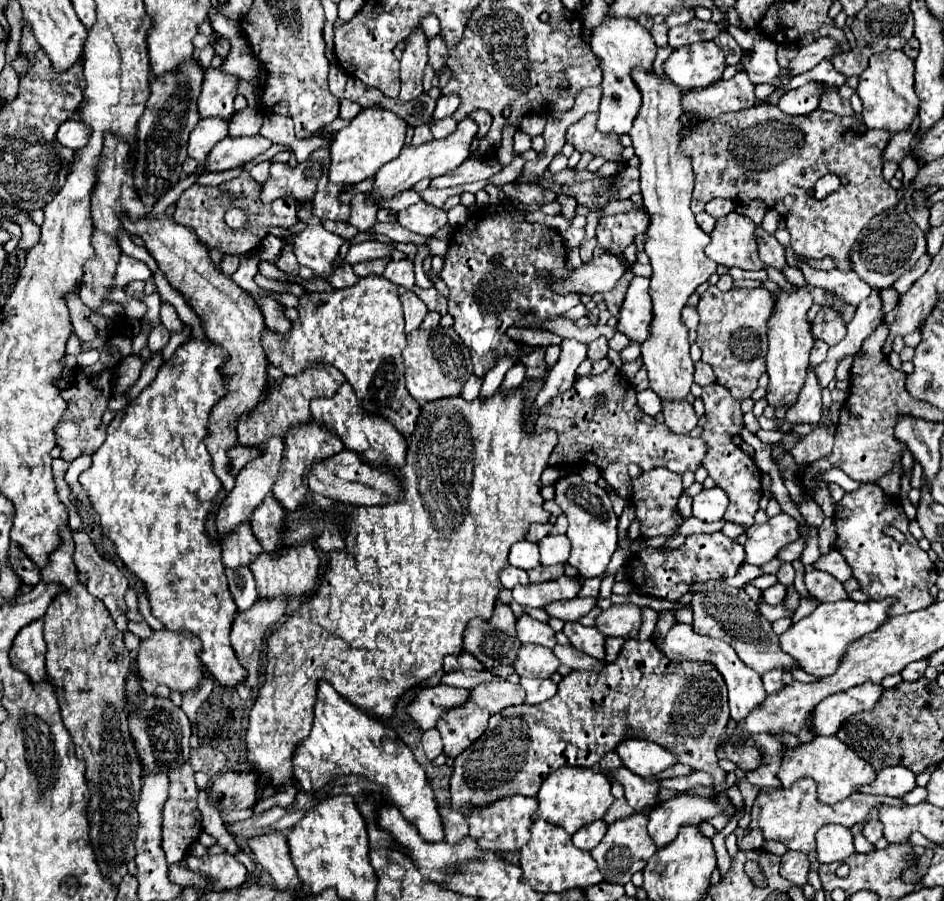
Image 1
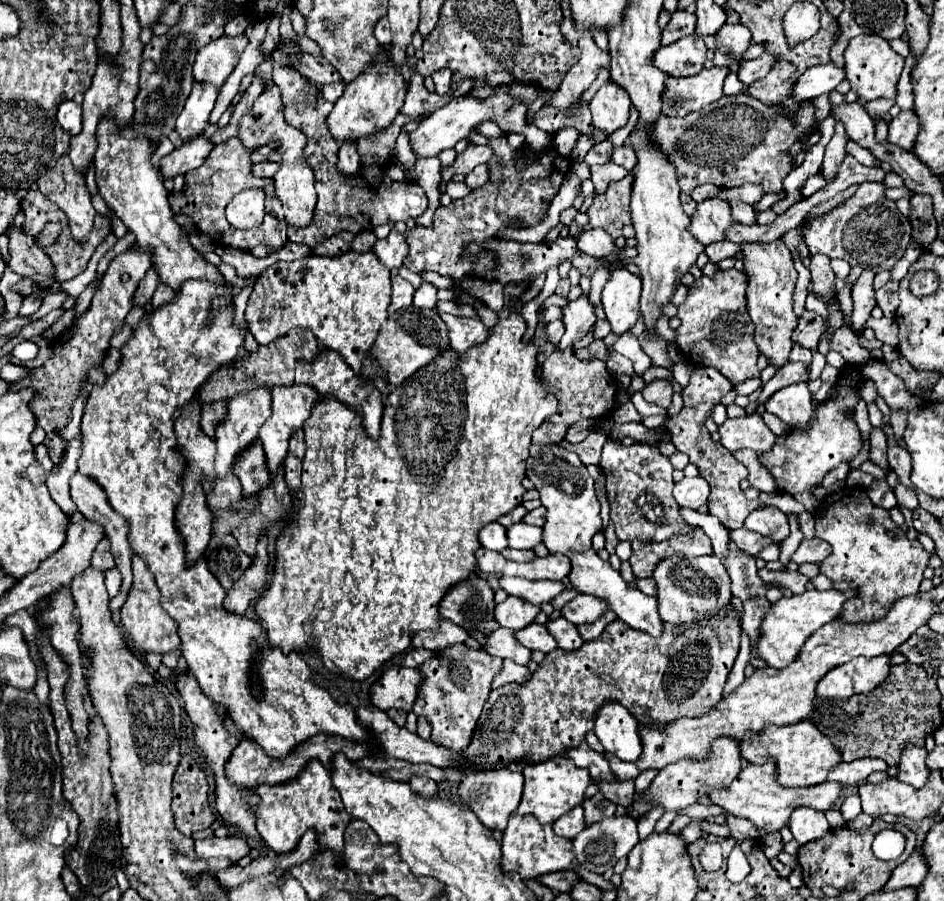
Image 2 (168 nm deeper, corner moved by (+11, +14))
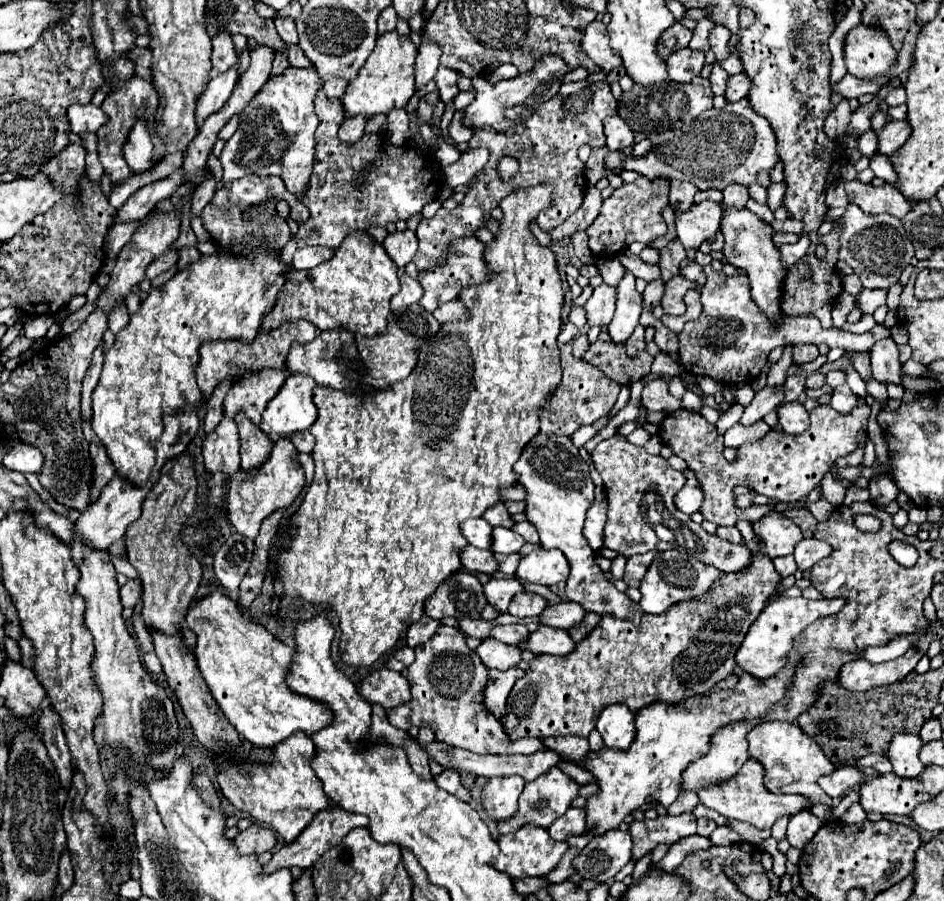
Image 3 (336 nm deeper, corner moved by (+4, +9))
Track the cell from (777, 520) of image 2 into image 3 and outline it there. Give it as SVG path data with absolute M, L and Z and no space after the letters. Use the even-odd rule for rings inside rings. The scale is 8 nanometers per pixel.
M772 512L756 522L754 532L764 540L766 552L772 560L793 554L794 546L804 538L800 528L780 512Z

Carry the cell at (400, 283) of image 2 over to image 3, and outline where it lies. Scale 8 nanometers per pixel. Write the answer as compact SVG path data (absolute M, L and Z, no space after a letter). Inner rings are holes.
M402 274L400 276L400 292L392 296L390 306L392 306L392 310L398 310L398 308L404 308L404 306L410 306L410 304L418 302L420 298L422 298L420 282L410 278L408 274Z

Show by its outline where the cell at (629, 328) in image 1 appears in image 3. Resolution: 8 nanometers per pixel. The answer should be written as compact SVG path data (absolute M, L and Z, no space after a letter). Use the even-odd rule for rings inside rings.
M626 270L624 278L618 284L616 312L608 324L608 334L616 344L622 344L630 338L634 328L638 326L638 318L642 312L642 296L636 292L634 280L634 274Z

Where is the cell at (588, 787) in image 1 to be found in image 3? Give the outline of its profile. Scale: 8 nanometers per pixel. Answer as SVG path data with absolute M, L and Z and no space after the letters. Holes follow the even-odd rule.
M552 768L548 774L532 782L526 782L526 788L518 800L518 812L514 814L514 818L508 818L508 822L498 822L498 832L510 834L522 828L524 824L536 824L540 828L548 828L556 818L560 818L570 808L570 802L578 796L578 788L580 786L572 778L568 778L560 768Z

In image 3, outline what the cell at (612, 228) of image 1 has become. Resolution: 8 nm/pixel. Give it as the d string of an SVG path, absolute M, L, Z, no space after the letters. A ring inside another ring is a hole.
M638 176L636 182L622 184L620 188L616 188L614 194L602 202L598 218L586 230L590 252L596 258L606 258L606 256L612 258L620 250L628 248L628 244L632 242L650 244L658 236L664 236L666 224L660 212L668 204L668 188L670 188L670 182L664 182L664 178L650 180L646 176Z

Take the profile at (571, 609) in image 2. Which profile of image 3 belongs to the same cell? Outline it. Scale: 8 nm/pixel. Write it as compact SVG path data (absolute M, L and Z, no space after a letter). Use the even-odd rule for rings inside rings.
M560 602L554 606L546 606L544 614L540 614L538 620L540 620L540 624L568 630L568 628L576 626L578 622L582 622L584 614L586 614L584 608L578 606L576 602Z

